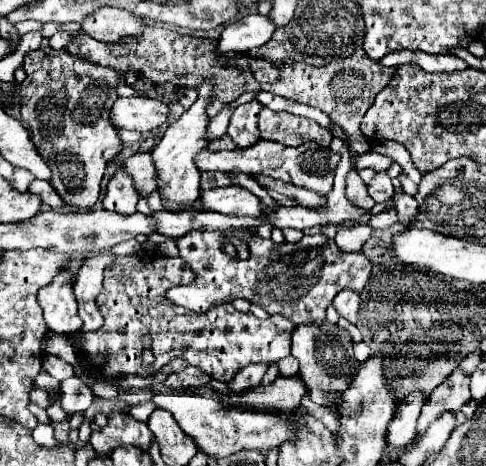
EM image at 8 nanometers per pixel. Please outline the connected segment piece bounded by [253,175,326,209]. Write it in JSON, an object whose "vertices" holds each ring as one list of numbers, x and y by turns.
{"vertices":[[263,175,253,176,257,183,264,185,264,187,270,187,290,199,294,199,298,205,302,207,310,207,310,209,316,209,316,207,324,207,326,205,326,195,318,195,314,191,308,191,304,187,296,187,296,185,290,185,290,183,284,183,282,181,274,181,274,179,266,179]]}

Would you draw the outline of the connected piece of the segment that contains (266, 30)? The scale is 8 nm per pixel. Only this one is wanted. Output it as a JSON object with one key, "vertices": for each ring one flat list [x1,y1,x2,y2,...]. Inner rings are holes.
{"vertices":[[252,11,234,21,232,25,224,27,216,43,216,51,230,53,230,51,250,51,262,47,272,37,274,31,276,27,268,17]]}

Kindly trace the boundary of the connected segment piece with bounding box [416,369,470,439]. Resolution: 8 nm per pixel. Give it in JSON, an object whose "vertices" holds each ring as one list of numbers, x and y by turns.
{"vertices":[[456,369,456,371,452,371,452,375,448,375,448,377,444,379,444,383,440,383,440,385,432,391,432,395,428,397,426,407,422,409,422,415,420,415,420,419,418,419,418,435,416,435,416,439,418,439,420,435,424,435,426,427,430,427,430,423,432,423,434,419,438,419,440,413,444,413,444,411,458,411,458,409,460,409,460,407,470,399,468,383,470,383,468,375,462,373,460,369]]}

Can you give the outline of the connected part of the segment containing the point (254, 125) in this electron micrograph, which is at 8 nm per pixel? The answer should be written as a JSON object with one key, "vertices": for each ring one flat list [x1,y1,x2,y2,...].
{"vertices":[[250,101,250,103,244,103,234,109,226,133,240,149,250,147,260,141,260,129,258,129,260,109,262,109,262,105,258,101]]}

